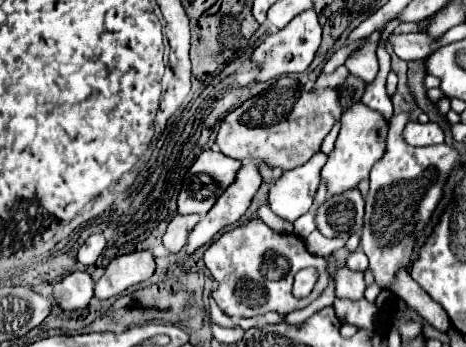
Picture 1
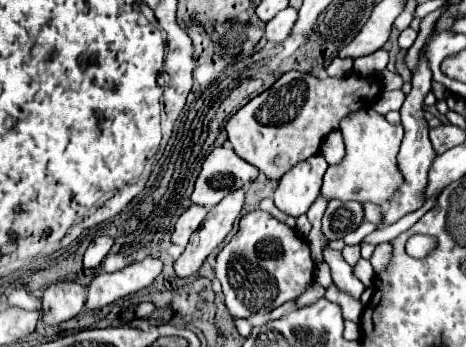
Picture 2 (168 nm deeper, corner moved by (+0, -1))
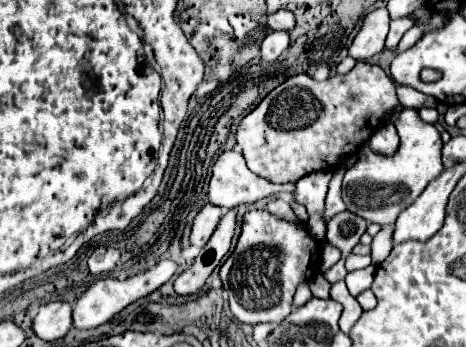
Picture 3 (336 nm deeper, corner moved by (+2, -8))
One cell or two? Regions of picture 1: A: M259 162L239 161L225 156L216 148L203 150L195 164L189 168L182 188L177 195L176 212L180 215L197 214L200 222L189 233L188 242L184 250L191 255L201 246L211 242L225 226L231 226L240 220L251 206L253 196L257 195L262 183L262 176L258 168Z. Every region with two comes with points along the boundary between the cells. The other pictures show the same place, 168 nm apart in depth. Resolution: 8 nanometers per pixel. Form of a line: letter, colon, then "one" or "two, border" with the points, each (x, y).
A: two, border (243, 162), (229, 185), (218, 196), (214, 204), (200, 217)

